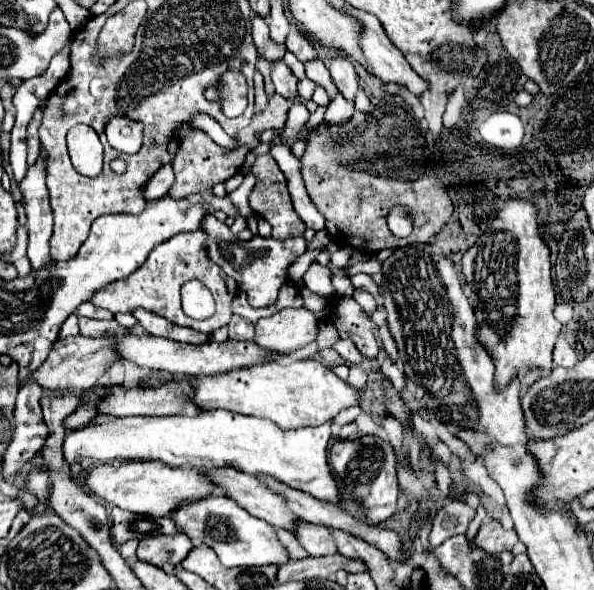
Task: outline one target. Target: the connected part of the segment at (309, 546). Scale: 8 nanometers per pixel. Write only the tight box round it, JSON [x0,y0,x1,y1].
[293,521,337,555]

